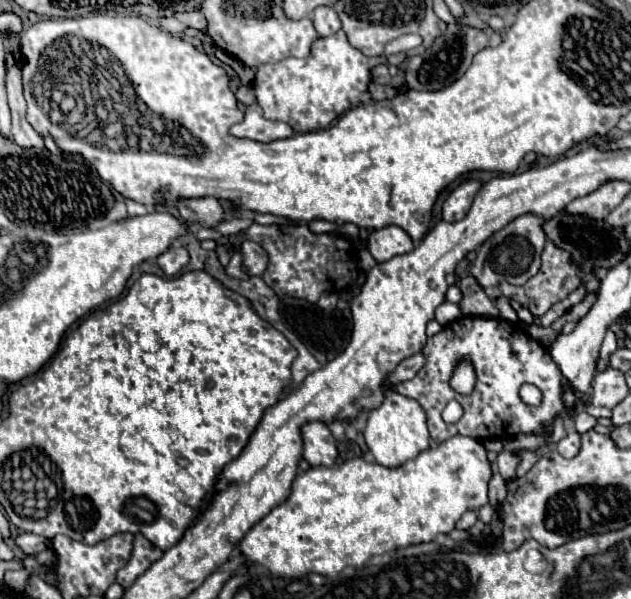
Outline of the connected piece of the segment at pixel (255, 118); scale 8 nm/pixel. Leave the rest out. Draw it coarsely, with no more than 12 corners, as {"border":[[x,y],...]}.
{"border":[[249,105],[245,119],[231,135],[253,141],[287,139],[293,129],[263,117],[259,105]]}

